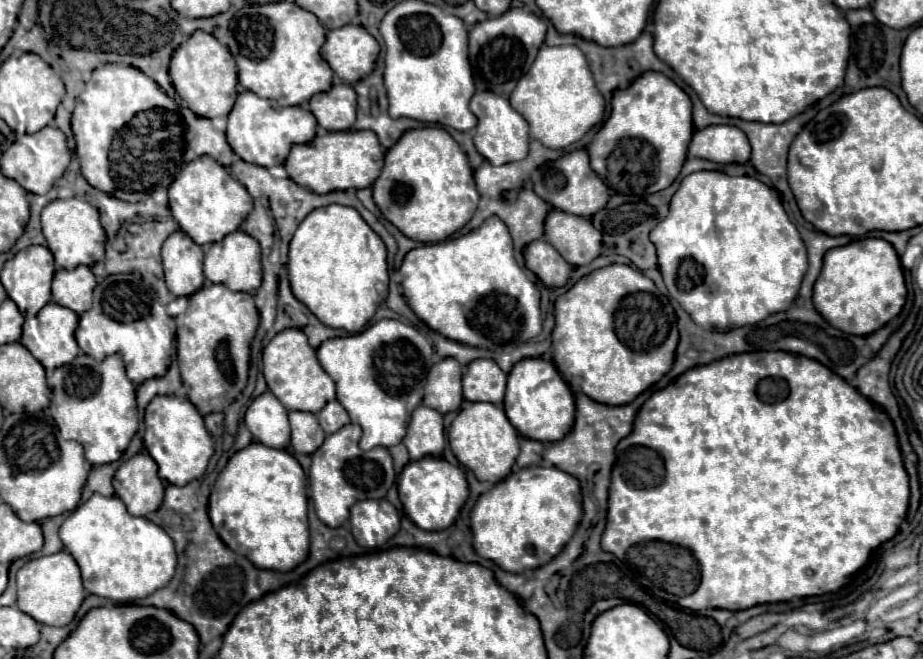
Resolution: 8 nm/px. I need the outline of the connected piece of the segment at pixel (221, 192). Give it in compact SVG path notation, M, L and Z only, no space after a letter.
M201 156L189 162L175 182L169 186L169 208L181 230L197 244L219 242L227 234L235 232L239 224L253 210L253 198L247 188L233 180L227 170L209 156Z

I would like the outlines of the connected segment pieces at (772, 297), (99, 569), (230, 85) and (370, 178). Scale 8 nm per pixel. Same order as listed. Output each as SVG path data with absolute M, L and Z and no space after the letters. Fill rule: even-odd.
M693 172L685 176L671 198L667 218L651 230L651 242L657 246L659 270L669 294L687 310L693 322L705 330L731 330L757 324L775 312L787 310L799 292L803 274L807 272L805 244L787 218L779 194L751 176L727 176L723 172ZM685 260L693 260L701 266L701 284L693 286L693 278L679 276Z
M93 494L61 524L59 538L77 560L89 594L115 602L133 602L165 588L175 574L177 554L171 536L155 522L131 516L119 496Z
M197 30L171 58L169 76L177 94L187 102L187 106L203 118L227 116L237 98L237 66L227 50L215 36Z
M347 130L347 132L323 132L309 144L295 144L285 160L289 178L299 186L305 186L317 194L349 188L369 188L383 168L385 148L371 130Z

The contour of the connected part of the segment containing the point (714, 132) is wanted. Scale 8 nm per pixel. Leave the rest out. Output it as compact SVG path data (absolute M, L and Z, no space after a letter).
M707 126L693 134L689 156L719 164L743 164L751 156L751 146L737 126Z

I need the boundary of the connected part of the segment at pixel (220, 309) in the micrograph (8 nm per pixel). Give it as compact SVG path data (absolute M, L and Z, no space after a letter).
M211 284L189 296L189 308L175 318L175 324L177 358L187 396L203 416L223 412L247 384L251 340L259 326L259 312L253 296L247 292L233 292L223 284Z

